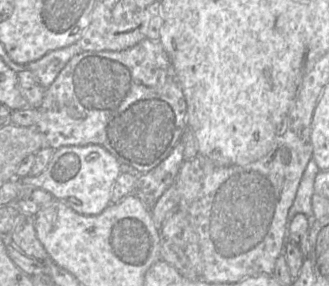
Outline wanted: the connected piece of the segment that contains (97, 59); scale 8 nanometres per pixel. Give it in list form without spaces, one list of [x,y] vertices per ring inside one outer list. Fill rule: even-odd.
[[[144,39],[136,45],[122,51],[85,51],[75,55],[60,71],[54,82],[45,90],[44,98],[39,107],[39,120],[36,129],[41,132],[48,147],[58,149],[63,146],[100,145],[105,148],[120,165],[131,166],[141,173],[147,173],[164,161],[180,143],[182,134],[187,127],[187,105],[184,93],[175,68],[159,41]]]

